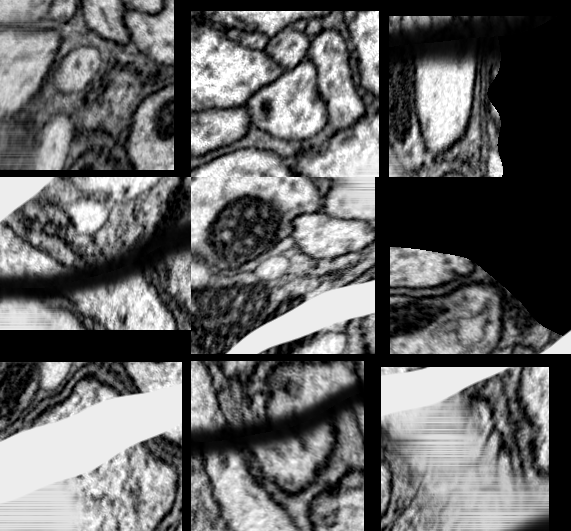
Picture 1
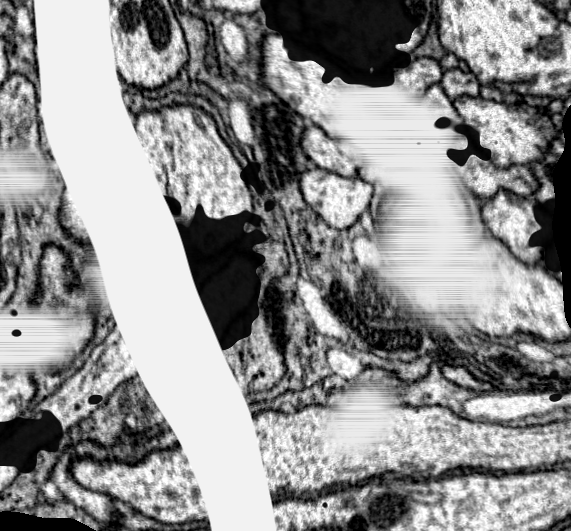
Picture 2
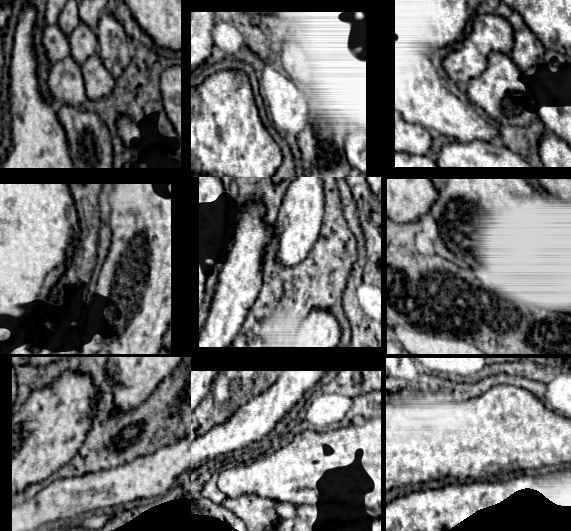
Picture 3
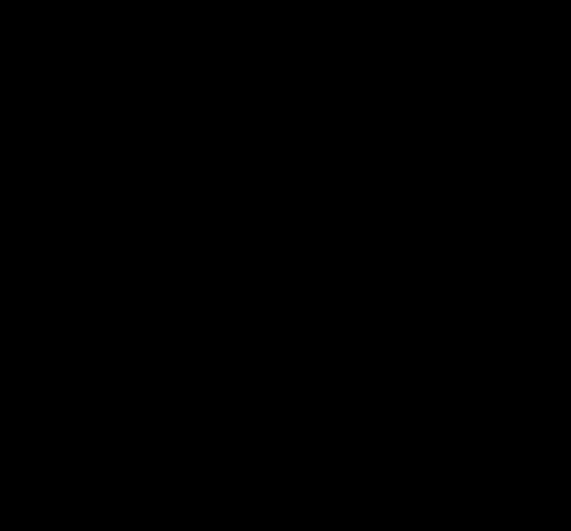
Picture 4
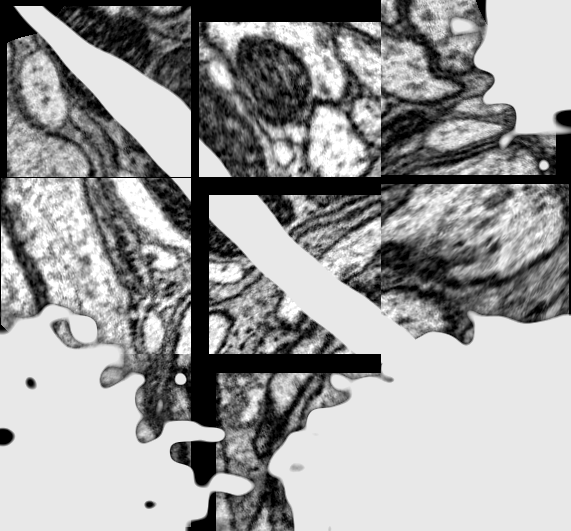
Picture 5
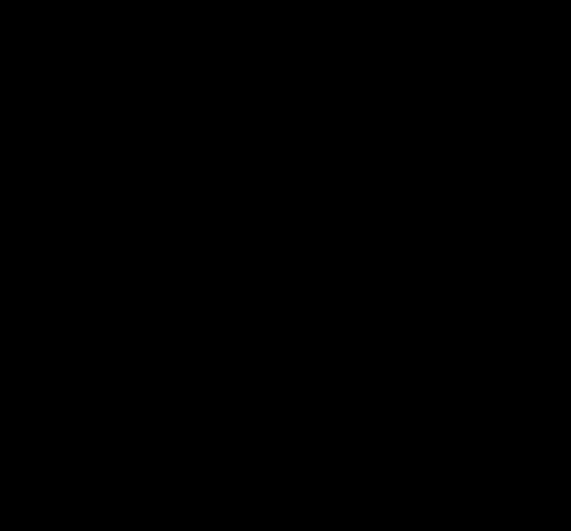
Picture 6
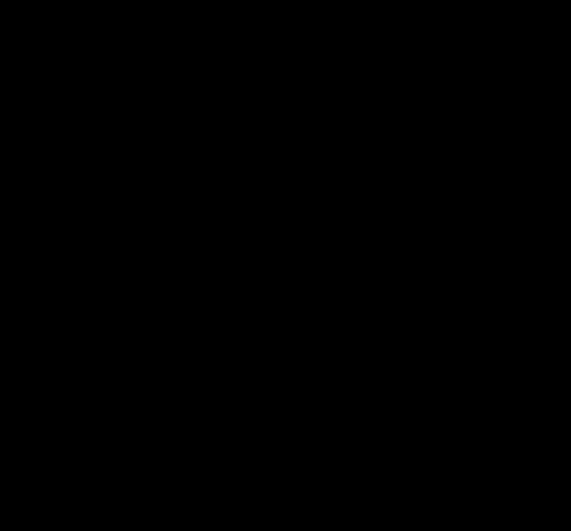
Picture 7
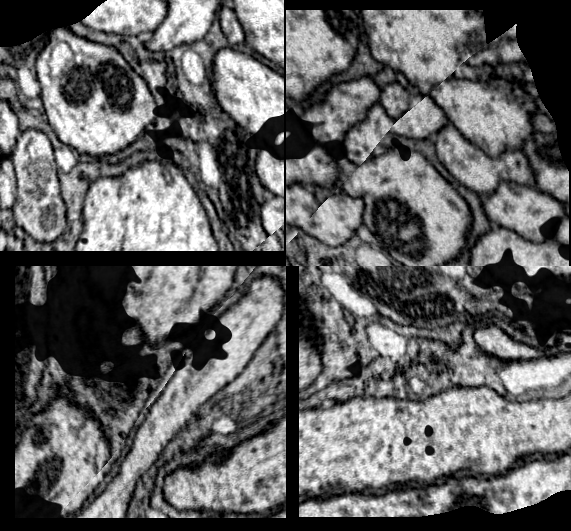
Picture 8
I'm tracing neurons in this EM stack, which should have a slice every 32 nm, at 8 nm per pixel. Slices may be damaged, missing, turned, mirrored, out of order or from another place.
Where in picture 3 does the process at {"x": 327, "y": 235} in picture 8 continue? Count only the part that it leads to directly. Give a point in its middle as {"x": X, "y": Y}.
{"x": 404, "y": 193}

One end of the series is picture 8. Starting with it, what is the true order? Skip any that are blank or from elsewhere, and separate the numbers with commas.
8, 2, 1, 5, 3

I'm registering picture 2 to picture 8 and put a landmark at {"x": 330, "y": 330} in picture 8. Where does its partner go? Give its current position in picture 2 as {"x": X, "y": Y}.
{"x": 290, "y": 336}

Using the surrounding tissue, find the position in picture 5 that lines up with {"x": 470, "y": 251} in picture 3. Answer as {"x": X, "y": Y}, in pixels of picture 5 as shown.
{"x": 252, "y": 82}

